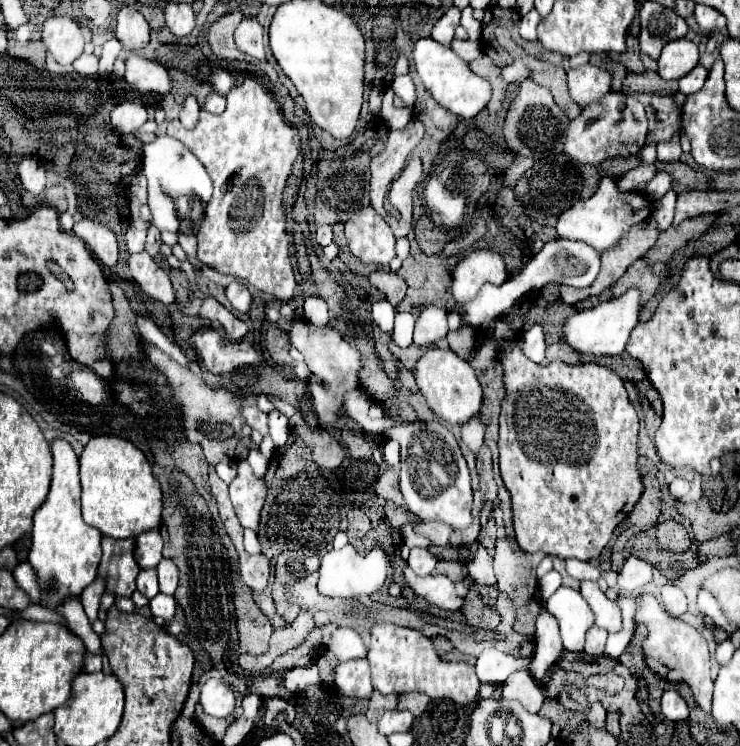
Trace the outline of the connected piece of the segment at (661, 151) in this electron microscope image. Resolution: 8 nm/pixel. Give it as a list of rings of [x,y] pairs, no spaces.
[[[675,135],[669,143],[661,141],[657,143],[657,161],[659,163],[673,163],[681,157],[681,147],[679,147],[679,135]]]

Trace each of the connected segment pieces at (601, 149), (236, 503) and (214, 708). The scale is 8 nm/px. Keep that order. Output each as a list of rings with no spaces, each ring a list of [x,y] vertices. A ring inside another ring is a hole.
[[[609,93],[603,99],[603,105],[591,105],[591,109],[583,109],[581,115],[569,123],[563,151],[577,163],[599,165],[605,159],[621,159],[641,153],[645,137],[647,137],[647,117],[637,97],[623,93]]]
[[[239,461],[239,473],[229,485],[229,495],[241,525],[257,531],[259,513],[267,495],[267,483],[251,473],[247,461]]]
[[[207,679],[201,685],[201,705],[211,717],[227,717],[235,707],[233,689],[221,679]]]

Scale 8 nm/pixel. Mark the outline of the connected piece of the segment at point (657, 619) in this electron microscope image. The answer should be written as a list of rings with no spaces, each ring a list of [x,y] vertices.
[[[645,593],[643,597],[639,597],[639,609],[635,615],[637,623],[643,623],[647,627],[647,639],[643,643],[643,655],[645,655],[645,663],[659,673],[663,679],[669,681],[685,681],[693,695],[695,701],[703,711],[709,713],[712,707],[712,697],[714,689],[714,681],[709,677],[709,647],[707,641],[697,633],[697,629],[693,629],[691,625],[687,625],[681,619],[671,617],[661,603],[651,597],[649,593]]]

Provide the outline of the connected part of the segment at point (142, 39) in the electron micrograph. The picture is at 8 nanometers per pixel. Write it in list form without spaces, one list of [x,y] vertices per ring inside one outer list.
[[[123,7],[117,15],[115,37],[125,49],[141,49],[149,43],[149,25],[137,9]]]

